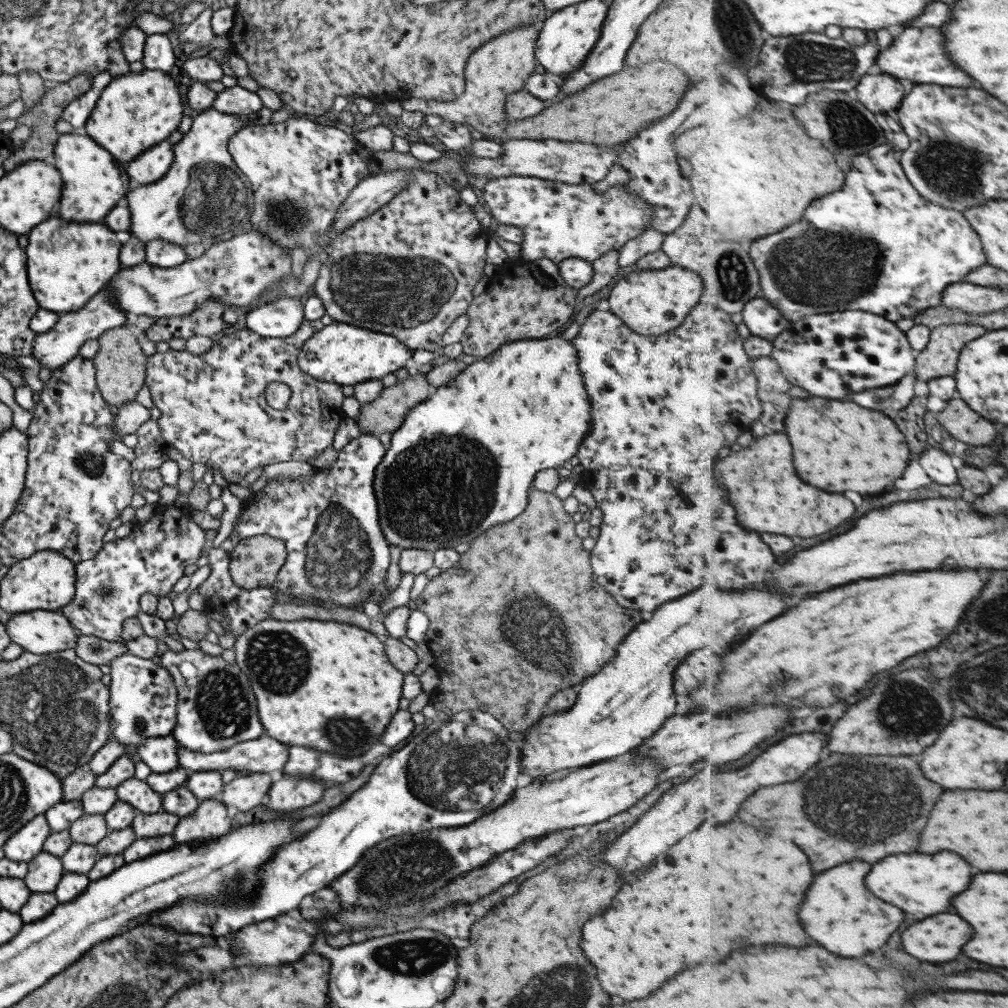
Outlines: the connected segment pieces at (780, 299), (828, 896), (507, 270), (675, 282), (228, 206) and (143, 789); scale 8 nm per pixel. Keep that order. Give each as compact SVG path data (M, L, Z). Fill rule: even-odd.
M879 146L873 148L866 154L849 159L850 170L846 173L845 186L841 191L825 196L821 200L813 202L813 208L809 208L809 212L805 212L805 220L793 224L791 228L777 232L773 236L767 236L763 240L757 240L753 244L753 250L750 250L754 266L760 274L762 292L761 296L767 298L771 304L775 305L784 313L784 316L792 322L797 322L804 316L829 313L843 312L843 310L861 309L865 312L873 312L879 316L887 318L893 322L899 322L903 318L914 318L917 314L925 309L933 308L942 304L944 291L950 284L955 284L966 280L966 276L973 274L977 269L984 267L989 260L985 256L985 252L981 250L980 233L973 228L968 217L963 212L959 212L953 208L943 208L939 204L935 204L926 200L916 190L911 180L909 180L905 170L900 164L900 160L895 158L895 152L887 148L887 146Z
M857 860L819 874L815 880L815 890L809 892L805 898L805 908L801 908L805 932L809 932L809 936L837 956L855 958L883 948L905 920L905 912L901 908L883 902L867 890L865 876L869 872L871 864Z
M510 257L490 277L485 292L468 303L467 328L458 343L461 355L483 358L503 344L558 336L572 320L579 304L577 290L555 284L533 261Z
M677 266L662 270L635 270L610 289L605 307L633 332L641 336L659 336L683 322L698 303L702 287L702 278L698 274Z
M211 108L200 111L192 118L189 131L182 134L181 140L174 145L173 163L169 171L160 179L148 185L141 185L127 192L124 199L129 210L129 236L135 235L141 243L161 239L185 247L192 242L201 243L204 248L212 244L229 240L242 233L245 224L249 224L249 214L253 206L252 190L249 181L237 169L226 150L226 143L237 130L244 128L246 121L242 116L222 113Z
M128 778L114 788L117 800L133 806L135 812L153 814L161 810L161 794L157 794L145 781Z

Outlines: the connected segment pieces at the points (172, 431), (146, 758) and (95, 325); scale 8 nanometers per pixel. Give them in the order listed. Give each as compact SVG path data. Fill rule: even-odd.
M303 319L301 326L285 338L265 338L241 329L211 341L211 347L201 354L169 348L146 357L144 384L149 390L153 407L161 413L156 420L161 438L169 447L179 450L187 460L201 462L209 469L215 467L227 483L236 484L241 484L245 474L253 468L287 460L307 462L309 456L329 448L337 424L346 417L342 412L344 396L341 386L315 380L301 372L297 364L301 345L321 328L321 321ZM273 381L285 384L291 391L285 410L272 410L265 402L265 387Z
M165 735L145 738L143 745L136 750L139 760L149 767L152 773L165 773L179 766L177 748L173 735Z
M107 289L97 291L85 304L75 312L61 313L57 322L51 326L49 332L37 332L33 338L31 354L38 362L39 368L47 367L53 370L62 364L68 363L69 359L78 354L81 343L85 340L96 339L103 332L123 326L125 322L125 311L117 307L115 299Z

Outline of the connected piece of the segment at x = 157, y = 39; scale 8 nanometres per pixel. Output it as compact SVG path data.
M164 34L146 35L141 55L143 58L139 61L145 69L169 73L175 64L175 54L173 54L171 42Z

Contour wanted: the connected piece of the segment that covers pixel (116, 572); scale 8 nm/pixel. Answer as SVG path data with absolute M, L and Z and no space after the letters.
M169 506L164 512L153 513L151 517L141 523L137 530L133 530L126 537L114 538L103 543L99 552L89 560L81 560L74 564L75 584L73 598L58 612L67 618L71 627L80 635L95 636L107 642L123 644L120 638L122 623L130 617L135 617L138 608L138 600L141 594L153 594L153 596L165 596L171 591L173 584L183 576L185 566L197 562L201 548L205 540L205 530L175 506Z

